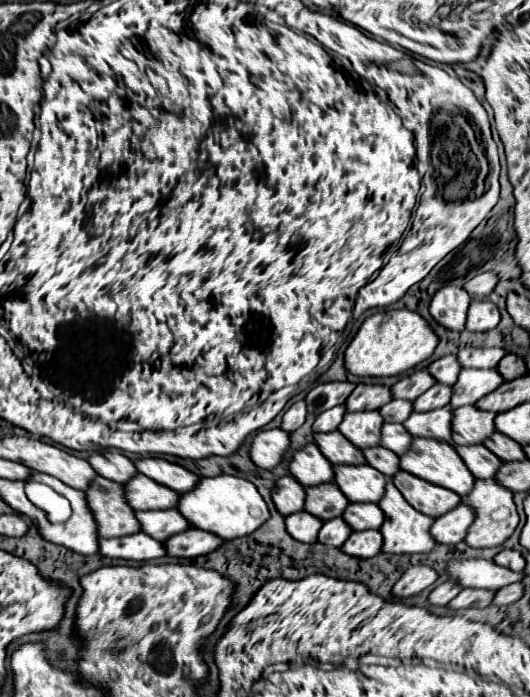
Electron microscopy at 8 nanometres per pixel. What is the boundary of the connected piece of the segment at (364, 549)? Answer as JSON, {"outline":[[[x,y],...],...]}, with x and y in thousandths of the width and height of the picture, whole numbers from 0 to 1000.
{"outline":[[[668,762],[645,782],[645,791],[653,796],[675,799],[675,802],[709,799],[717,788],[721,788],[721,768],[713,762]]]}

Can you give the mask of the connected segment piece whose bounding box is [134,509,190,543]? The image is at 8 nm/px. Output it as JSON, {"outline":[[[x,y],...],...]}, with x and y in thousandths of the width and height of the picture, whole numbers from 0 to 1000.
{"outline":[[[313,730],[313,733],[279,733],[279,736],[253,736],[257,745],[268,753],[268,762],[279,765],[283,770],[294,770],[294,776],[309,779],[317,770],[355,759],[355,747],[340,742],[332,730]]]}

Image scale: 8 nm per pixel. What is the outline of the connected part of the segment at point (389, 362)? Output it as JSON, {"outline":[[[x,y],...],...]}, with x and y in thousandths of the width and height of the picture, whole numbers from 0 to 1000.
{"outline":[[[751,443],[732,449],[732,461],[721,449],[706,449],[694,455],[668,486],[660,489],[653,506],[649,506],[649,529],[675,541],[740,541],[755,538],[789,521],[804,518],[826,495],[823,478],[811,472],[811,466],[781,446]]]}

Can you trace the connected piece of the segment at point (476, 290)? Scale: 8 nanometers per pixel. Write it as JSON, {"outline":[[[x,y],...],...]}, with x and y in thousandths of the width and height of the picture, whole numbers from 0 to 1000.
{"outline":[[[909,392],[909,395],[898,395],[887,403],[879,403],[872,409],[872,415],[879,420],[887,420],[894,429],[898,426],[921,426],[928,420],[928,415],[936,412],[936,406],[940,406],[940,397],[932,392]]]}

